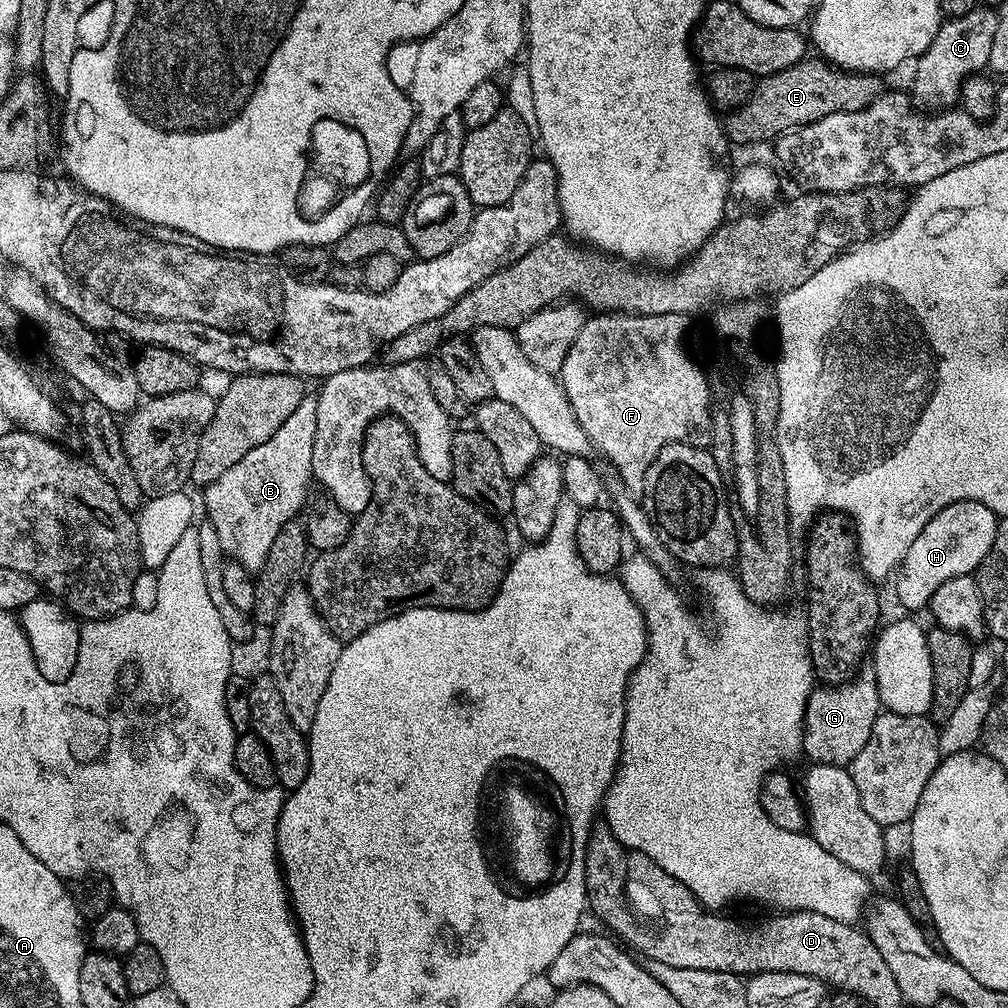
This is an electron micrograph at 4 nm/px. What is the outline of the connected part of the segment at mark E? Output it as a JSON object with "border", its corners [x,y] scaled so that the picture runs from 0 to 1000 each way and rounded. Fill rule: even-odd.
{"border":[[[799,58],[772,73],[757,76],[742,100],[717,116],[718,134],[723,140],[727,144],[754,143],[757,139],[766,141],[778,131],[787,131],[804,121],[812,121],[812,117],[855,109],[874,94],[872,74],[843,71],[816,59],[809,59]]]}

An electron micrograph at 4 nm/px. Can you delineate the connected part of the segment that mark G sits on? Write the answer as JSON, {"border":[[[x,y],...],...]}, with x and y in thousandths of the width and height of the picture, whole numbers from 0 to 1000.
{"border":[[[864,665],[854,666],[837,679],[811,682],[802,694],[798,709],[797,749],[802,749],[806,758],[832,762],[844,759],[855,740],[863,736],[863,724],[867,724],[867,716],[874,705],[869,669]]]}

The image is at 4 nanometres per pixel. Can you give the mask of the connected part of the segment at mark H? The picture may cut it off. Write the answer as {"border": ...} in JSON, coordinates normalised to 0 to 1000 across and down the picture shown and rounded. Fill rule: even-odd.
{"border":[[[965,496],[946,498],[931,506],[931,510],[927,510],[927,514],[915,522],[915,530],[903,538],[903,546],[899,546],[897,556],[893,559],[888,575],[889,591],[894,601],[920,604],[927,585],[931,585],[935,577],[965,570],[986,542],[989,519],[988,508],[982,506],[982,502],[974,502],[974,498]]]}

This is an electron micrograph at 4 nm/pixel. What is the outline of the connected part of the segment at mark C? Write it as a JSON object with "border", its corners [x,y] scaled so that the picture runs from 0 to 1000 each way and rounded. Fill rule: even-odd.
{"border":[[[969,6],[958,14],[945,16],[934,23],[927,42],[908,61],[909,80],[903,91],[910,100],[914,99],[921,109],[937,109],[949,102],[952,86],[959,75],[975,72],[980,67],[982,41],[986,39],[986,30],[990,30],[992,16],[982,9]]]}

